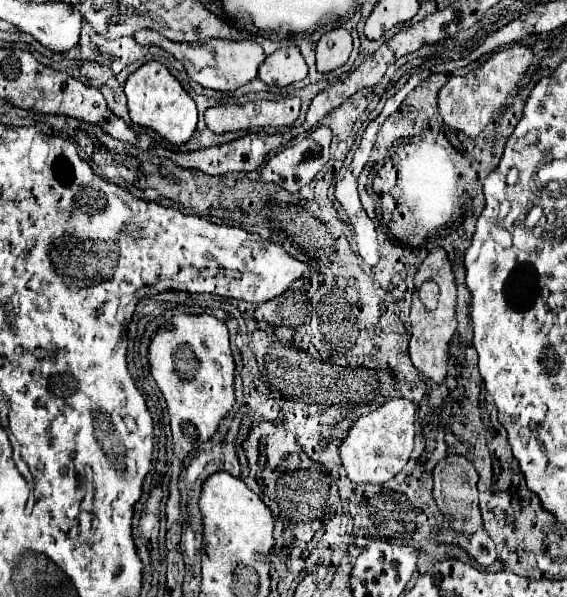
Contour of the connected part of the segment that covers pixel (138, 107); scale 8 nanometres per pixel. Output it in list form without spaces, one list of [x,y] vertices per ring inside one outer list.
[[[147,62],[135,70],[125,82],[125,96],[129,104],[129,116],[133,124],[155,130],[171,144],[185,144],[197,126],[197,108],[183,86],[171,76],[161,62]]]

